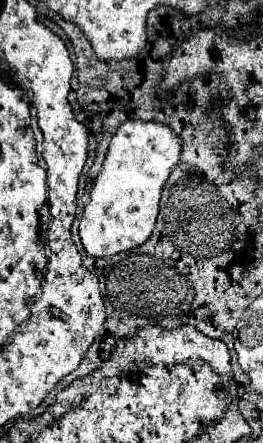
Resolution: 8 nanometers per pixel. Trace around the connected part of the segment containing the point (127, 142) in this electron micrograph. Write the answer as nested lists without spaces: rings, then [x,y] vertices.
[[[130,120],[118,128],[80,222],[80,240],[88,256],[114,256],[148,240],[156,224],[162,188],[178,160],[180,140],[170,126]]]

